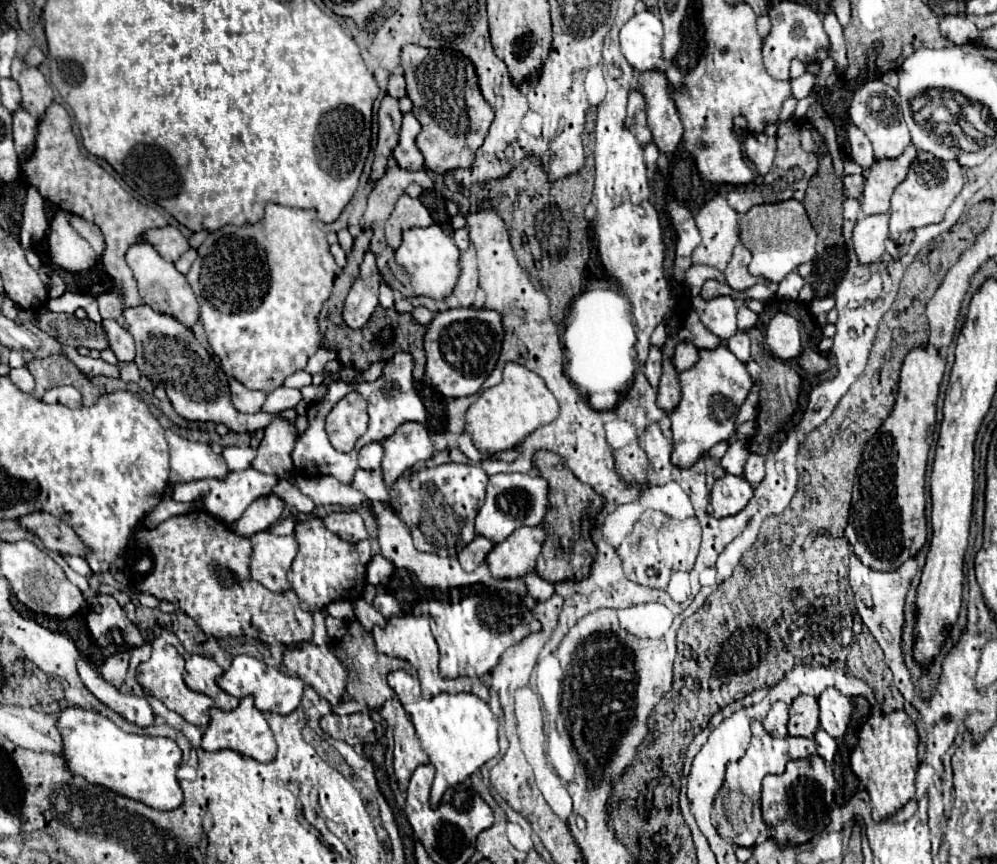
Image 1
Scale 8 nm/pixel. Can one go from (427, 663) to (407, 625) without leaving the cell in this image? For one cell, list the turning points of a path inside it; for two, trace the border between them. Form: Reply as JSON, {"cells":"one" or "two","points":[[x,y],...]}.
{"cells":"one","points":[[420,644]]}

